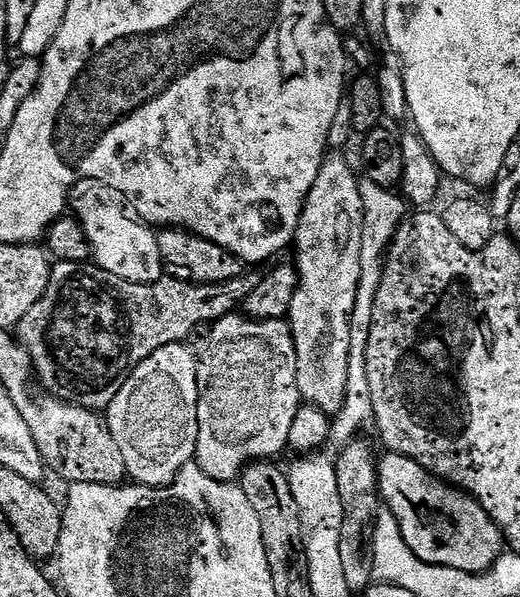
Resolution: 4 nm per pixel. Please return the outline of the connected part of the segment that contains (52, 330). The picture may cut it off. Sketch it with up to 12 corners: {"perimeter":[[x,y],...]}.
{"perimeter":[[234,279],[117,297],[51,280],[16,327],[59,402],[109,409],[149,357],[222,321]]}

